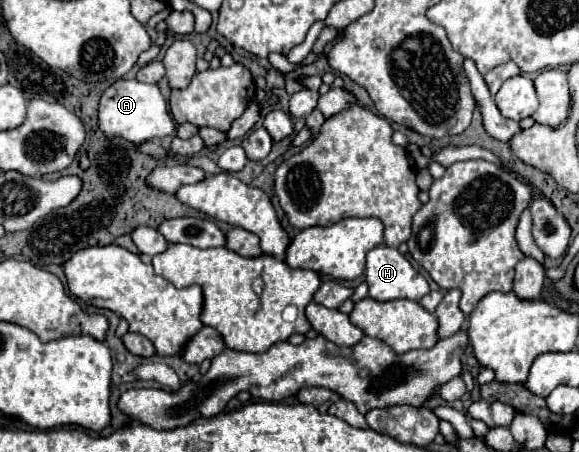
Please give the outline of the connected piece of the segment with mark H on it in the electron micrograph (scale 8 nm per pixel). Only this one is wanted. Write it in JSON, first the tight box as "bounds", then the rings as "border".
{"bounds":[365,245,429,301],"border":[[[377,245],[367,253],[365,269],[369,297],[375,301],[411,299],[419,301],[429,293],[427,279],[393,247]]]}

